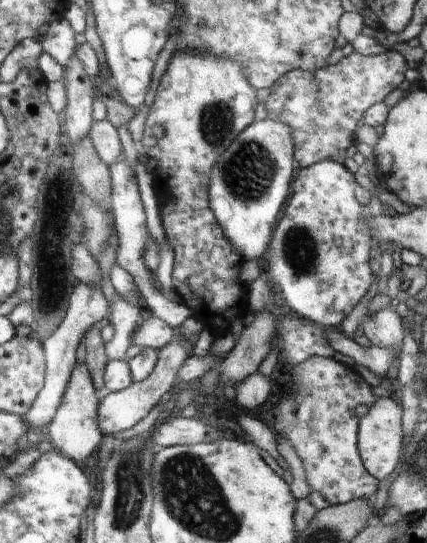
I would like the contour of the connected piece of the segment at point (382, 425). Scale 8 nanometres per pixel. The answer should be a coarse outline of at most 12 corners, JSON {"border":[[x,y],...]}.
{"border":[[385,396],[360,419],[358,449],[379,480],[393,475],[401,407]]}

